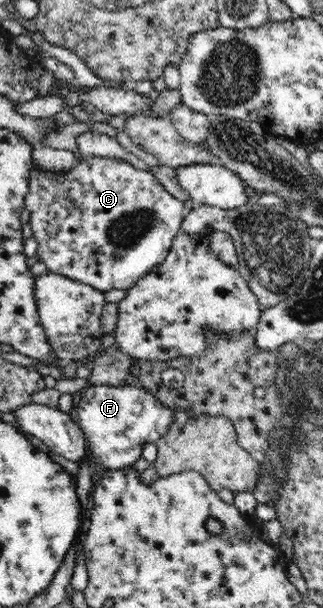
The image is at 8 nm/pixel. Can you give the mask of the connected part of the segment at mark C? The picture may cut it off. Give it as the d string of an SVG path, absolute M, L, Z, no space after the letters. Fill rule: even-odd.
M89 156L77 162L67 172L53 172L33 167L30 191L25 197L30 211L32 237L38 243L35 255L41 257L49 272L91 285L102 292L128 289L143 275L161 265L175 235L182 231L183 202L169 194L151 172L136 169L121 159Z

